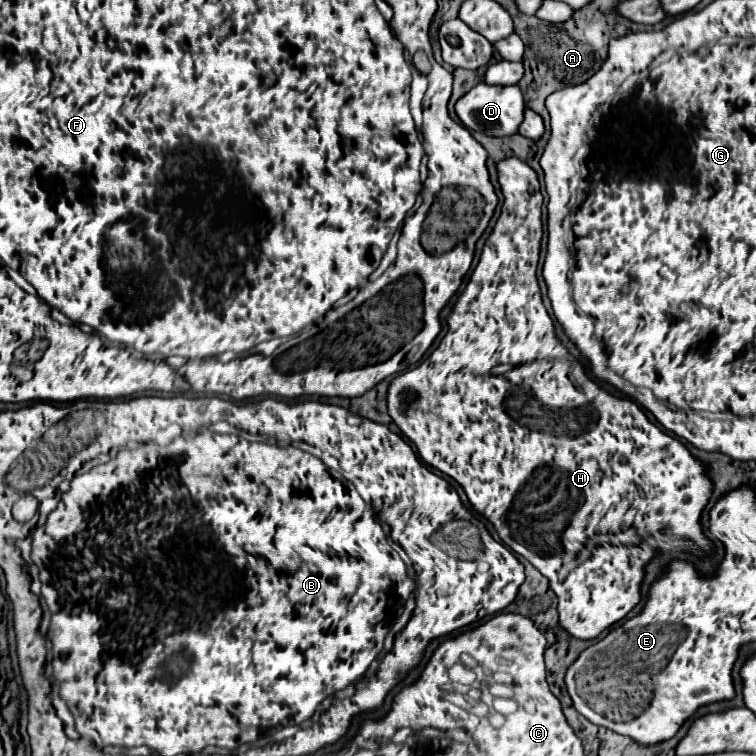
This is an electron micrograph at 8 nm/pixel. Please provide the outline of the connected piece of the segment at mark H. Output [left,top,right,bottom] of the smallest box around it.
[388,157,712,639]

